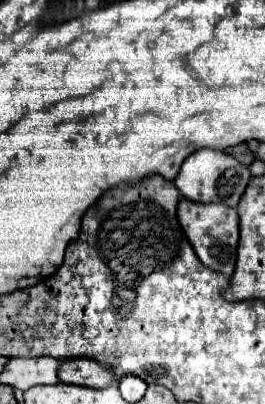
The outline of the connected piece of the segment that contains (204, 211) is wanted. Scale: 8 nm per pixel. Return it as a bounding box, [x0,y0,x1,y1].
[177,199,239,277]

